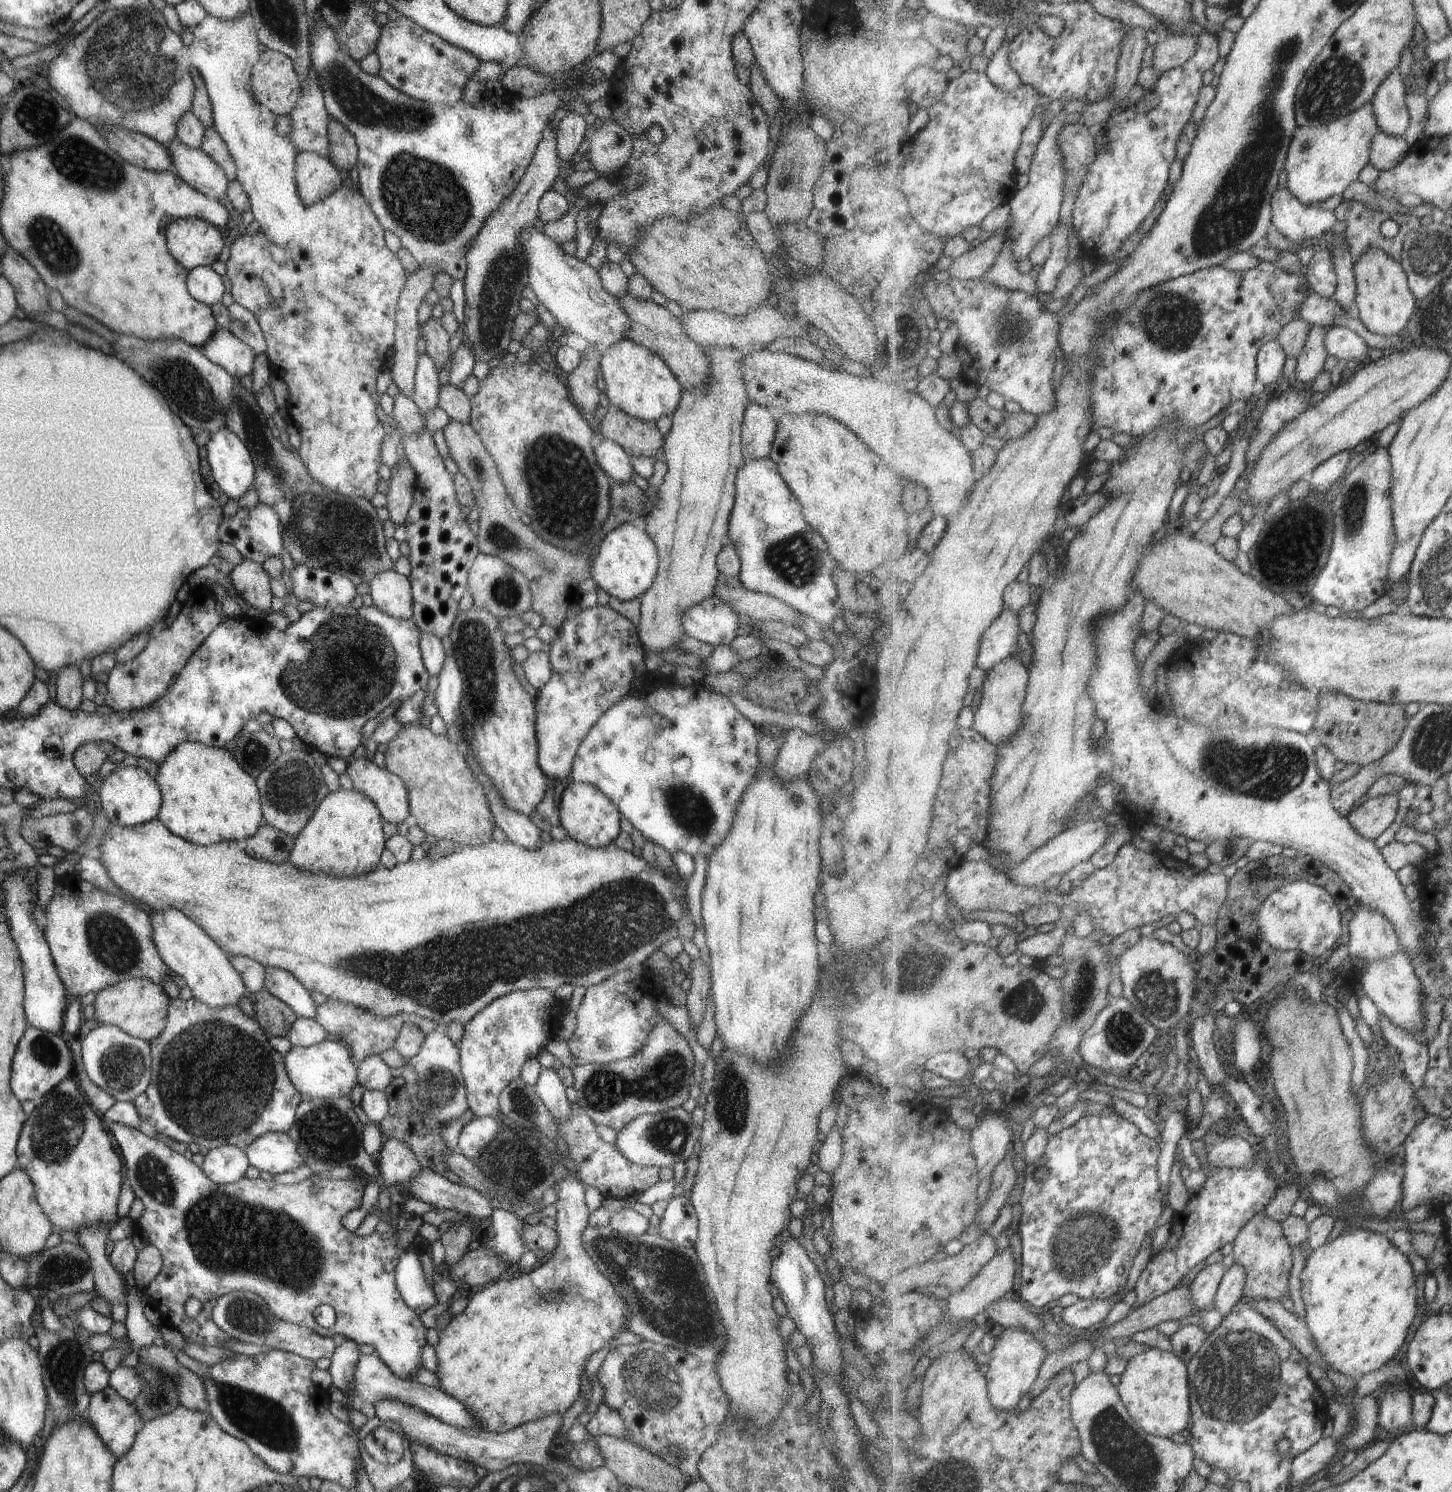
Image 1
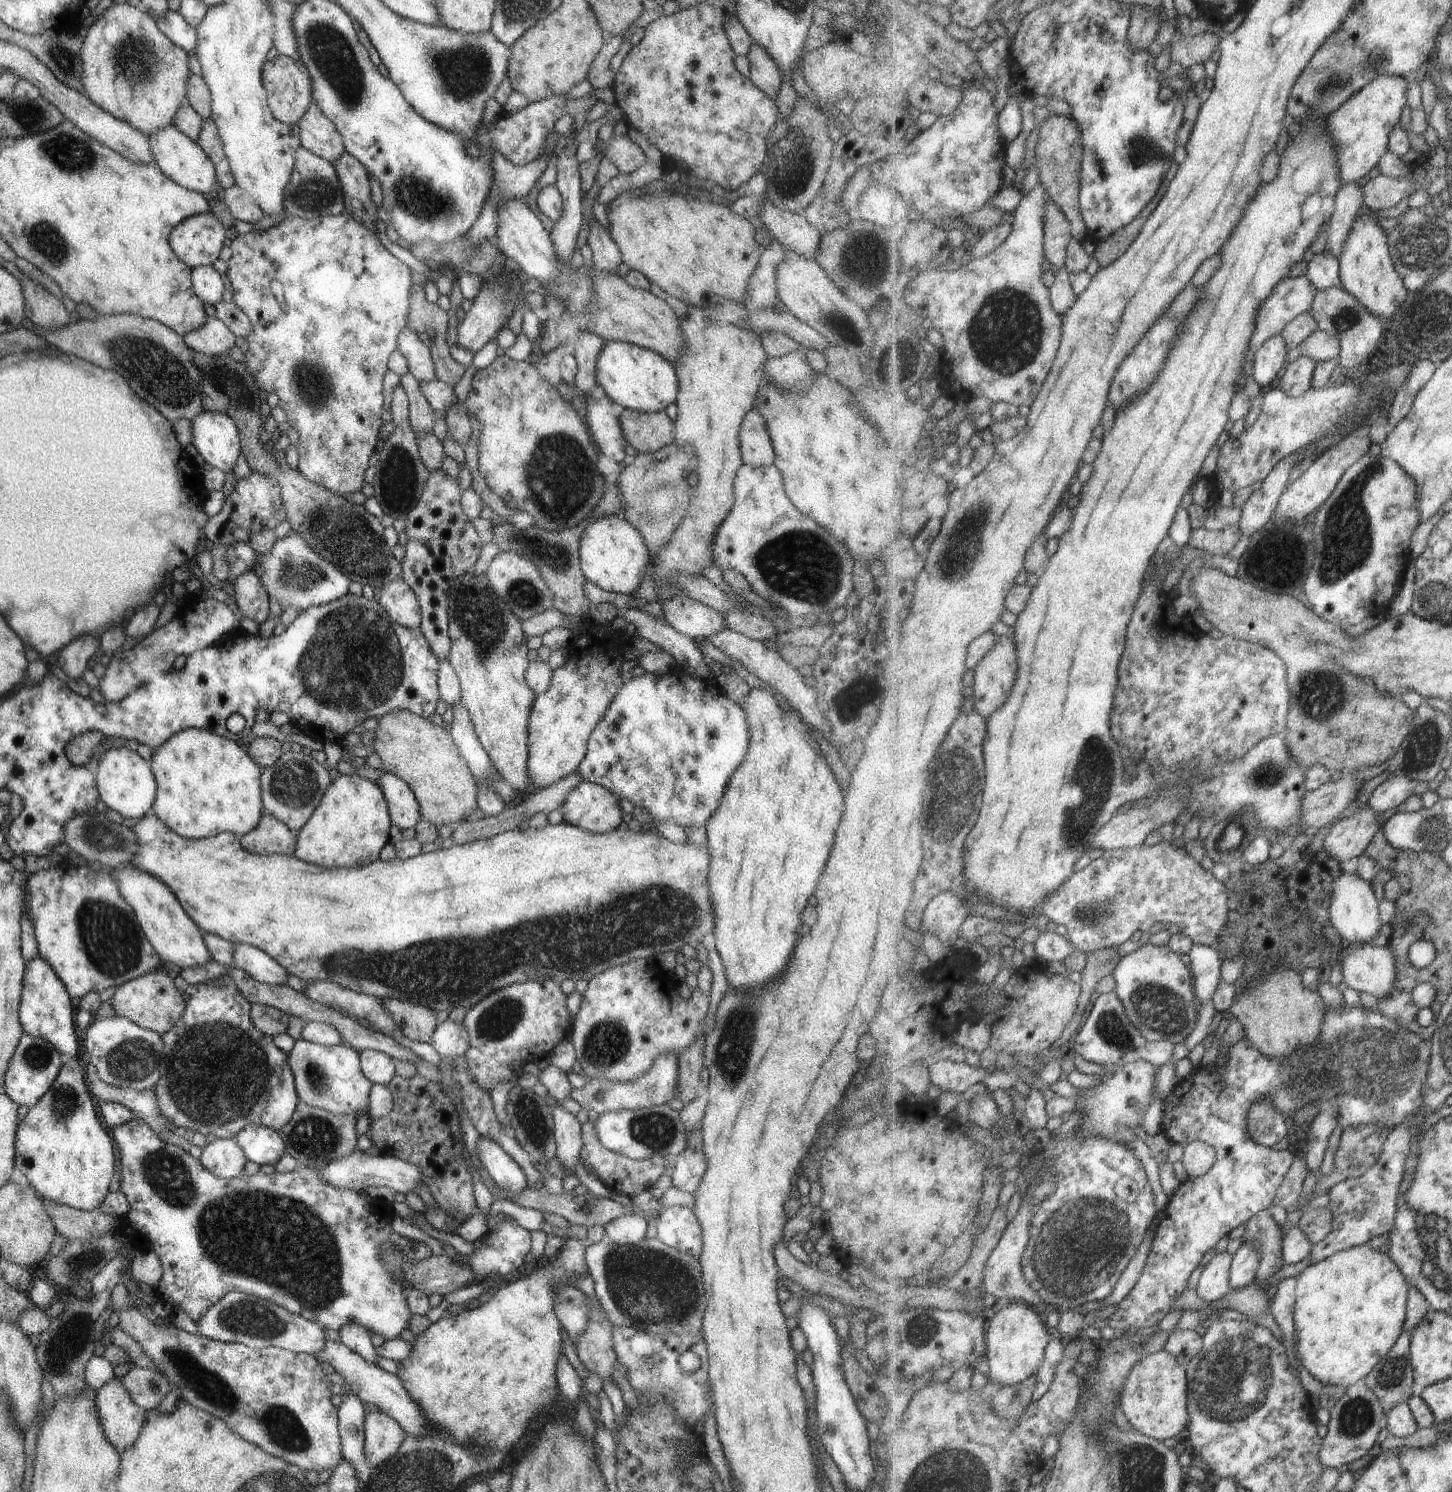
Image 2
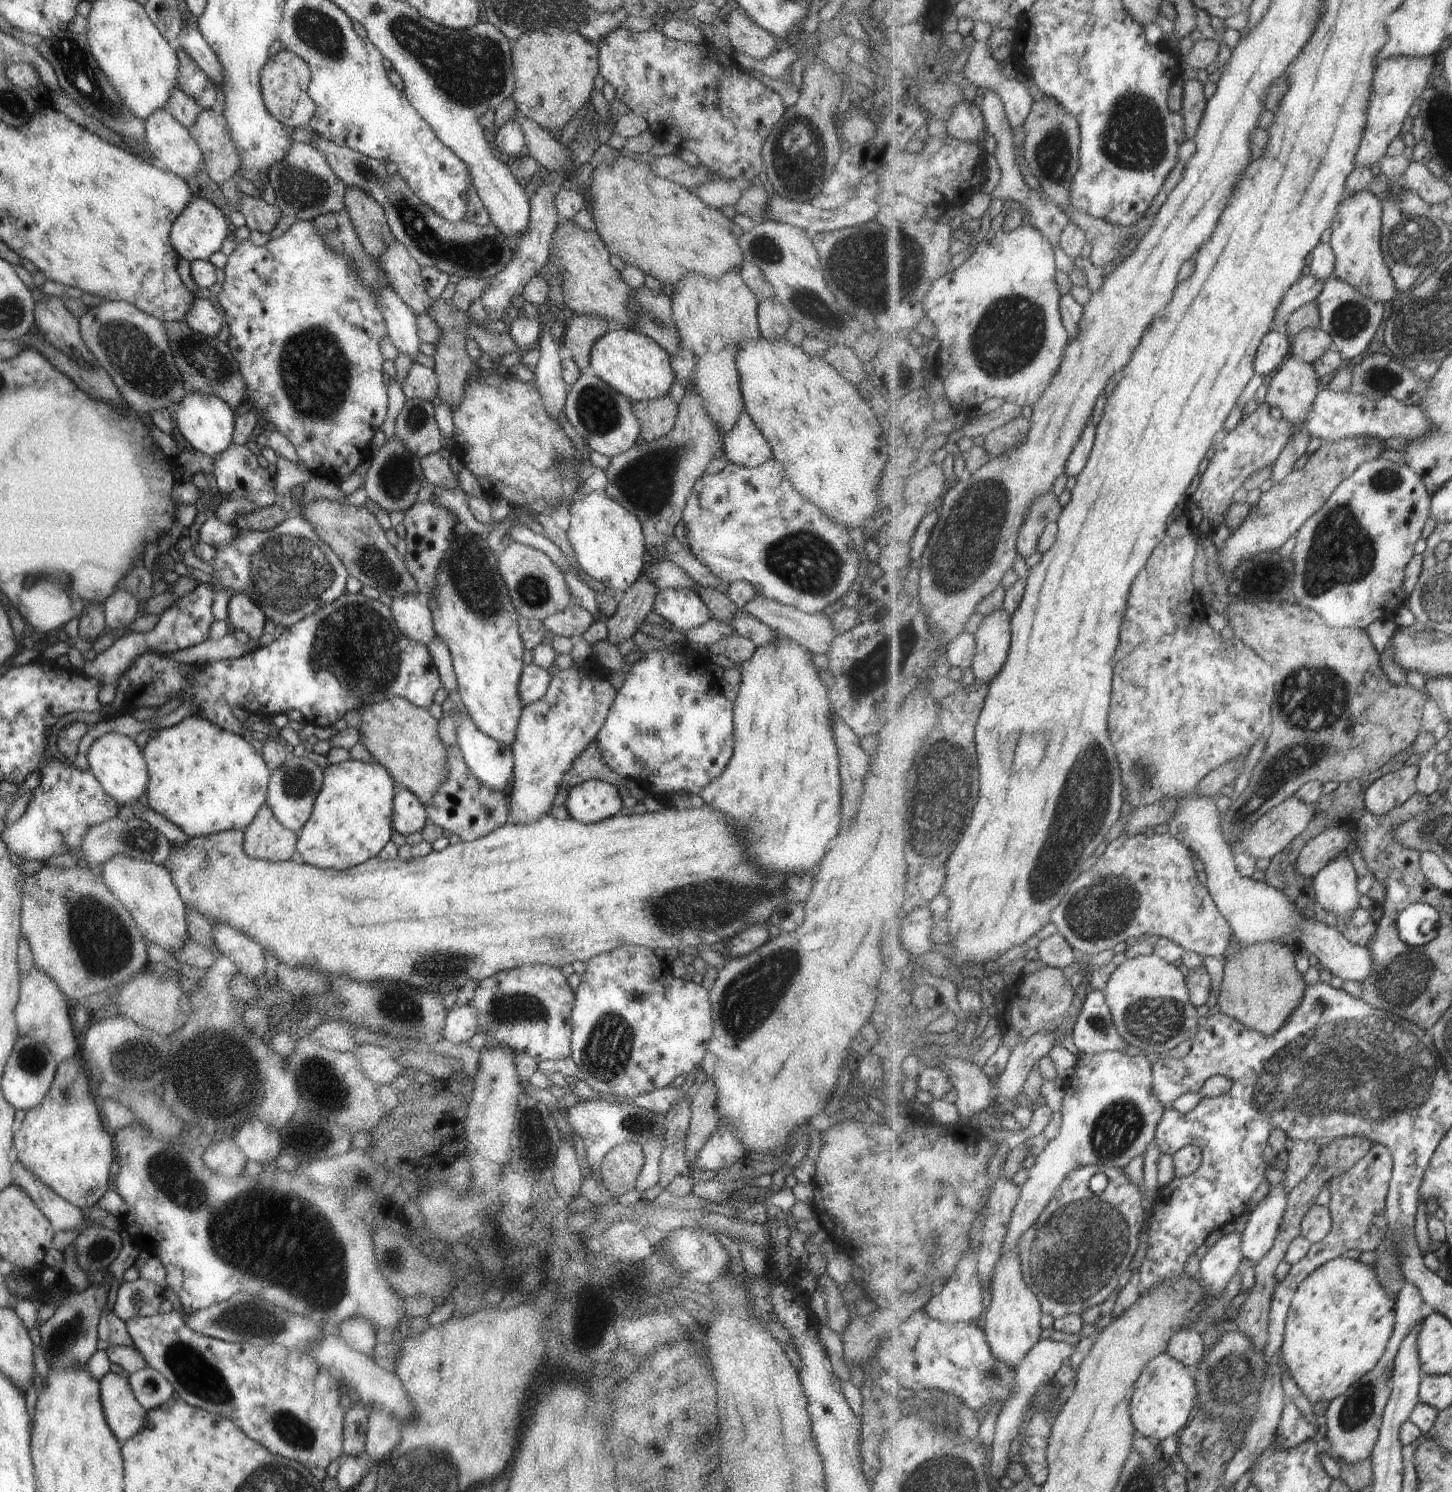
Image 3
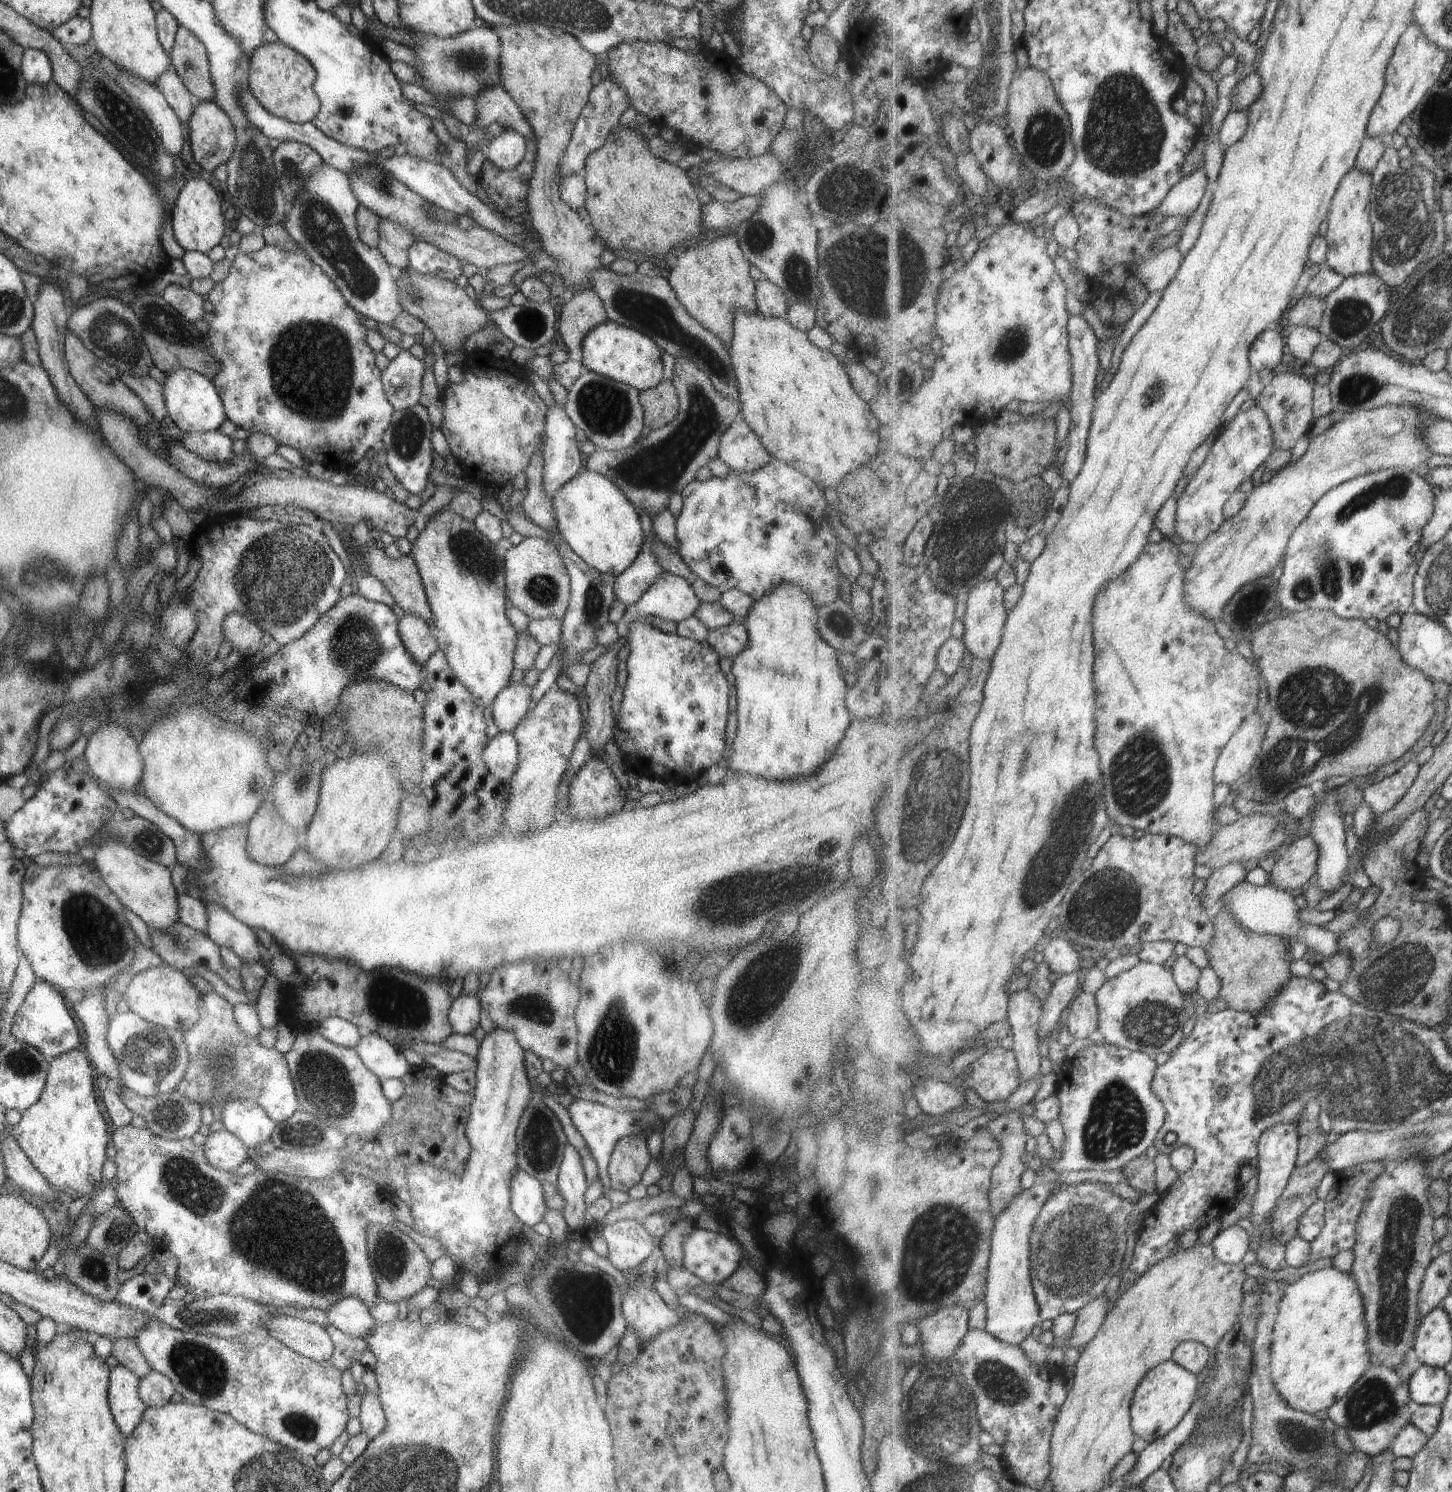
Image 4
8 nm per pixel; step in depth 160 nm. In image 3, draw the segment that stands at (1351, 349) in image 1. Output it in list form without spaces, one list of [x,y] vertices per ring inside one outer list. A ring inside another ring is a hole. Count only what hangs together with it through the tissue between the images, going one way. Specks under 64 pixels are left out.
[[[1321,328],[1305,330],[1296,336],[1293,342],[1293,356],[1314,364],[1318,362],[1327,352],[1335,351],[1335,344],[1329,332]]]

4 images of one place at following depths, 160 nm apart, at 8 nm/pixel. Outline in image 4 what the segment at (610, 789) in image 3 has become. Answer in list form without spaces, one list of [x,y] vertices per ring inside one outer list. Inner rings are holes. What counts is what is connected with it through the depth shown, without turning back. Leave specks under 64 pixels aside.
[[[590,758],[571,778],[569,805],[583,819],[605,817],[620,812],[627,800],[608,762]]]

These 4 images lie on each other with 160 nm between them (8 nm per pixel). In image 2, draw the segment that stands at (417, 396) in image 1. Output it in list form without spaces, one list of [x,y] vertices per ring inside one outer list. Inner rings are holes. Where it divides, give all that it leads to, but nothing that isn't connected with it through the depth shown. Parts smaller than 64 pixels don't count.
[[[405,324],[396,336],[396,349],[405,357],[408,372],[417,382],[434,378],[435,369],[430,350],[419,340],[419,333]]]

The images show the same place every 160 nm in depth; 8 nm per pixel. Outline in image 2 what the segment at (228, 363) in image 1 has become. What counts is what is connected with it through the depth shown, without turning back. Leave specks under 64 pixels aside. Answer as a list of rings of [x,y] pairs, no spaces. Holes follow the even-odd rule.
[[[205,317],[202,326],[188,332],[183,339],[188,348],[201,359],[206,356],[227,355],[235,342],[238,342],[227,325],[217,317]]]

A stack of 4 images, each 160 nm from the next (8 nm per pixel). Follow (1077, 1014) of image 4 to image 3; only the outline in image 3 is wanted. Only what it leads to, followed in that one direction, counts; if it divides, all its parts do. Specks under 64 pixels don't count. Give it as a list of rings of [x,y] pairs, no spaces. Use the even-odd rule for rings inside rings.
[[[1094,990],[1082,1004],[1072,1038],[1079,1052],[1091,1055],[1106,1051],[1121,1052],[1131,1046],[1115,1026],[1114,1013],[1106,994]]]

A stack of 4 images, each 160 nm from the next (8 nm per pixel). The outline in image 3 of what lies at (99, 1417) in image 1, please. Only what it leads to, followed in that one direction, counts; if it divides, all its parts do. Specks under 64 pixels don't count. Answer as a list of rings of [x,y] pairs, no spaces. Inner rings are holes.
[[[107,1372],[98,1380],[105,1422],[115,1440],[123,1444],[144,1426],[146,1410],[135,1400],[127,1379]]]

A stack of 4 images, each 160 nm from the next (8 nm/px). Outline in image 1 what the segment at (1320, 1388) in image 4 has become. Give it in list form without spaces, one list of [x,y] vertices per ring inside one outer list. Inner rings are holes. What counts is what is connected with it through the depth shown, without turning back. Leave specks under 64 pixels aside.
[[[1352,1228],[1333,1241],[1314,1250],[1307,1258],[1299,1278],[1305,1308],[1304,1320],[1316,1342],[1327,1369],[1358,1380],[1379,1370],[1405,1346],[1413,1320],[1417,1316],[1415,1271],[1409,1257],[1389,1242],[1390,1233],[1374,1233]]]

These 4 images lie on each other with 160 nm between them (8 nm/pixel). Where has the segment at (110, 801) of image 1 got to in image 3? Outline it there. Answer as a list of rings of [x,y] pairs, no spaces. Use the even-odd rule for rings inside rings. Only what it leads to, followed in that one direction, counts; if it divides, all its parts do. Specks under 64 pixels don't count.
[[[107,732],[91,742],[86,757],[89,772],[99,782],[105,794],[115,800],[118,806],[132,804],[137,807],[137,800],[142,793],[145,793],[149,776],[147,764],[133,738],[117,732]]]

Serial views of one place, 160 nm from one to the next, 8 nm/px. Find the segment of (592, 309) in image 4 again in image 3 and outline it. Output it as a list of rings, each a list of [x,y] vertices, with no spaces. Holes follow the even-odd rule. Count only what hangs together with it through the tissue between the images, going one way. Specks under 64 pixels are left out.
[[[573,314],[573,317],[565,322],[562,349],[581,372],[589,366],[591,346],[610,328],[608,322],[597,316]]]

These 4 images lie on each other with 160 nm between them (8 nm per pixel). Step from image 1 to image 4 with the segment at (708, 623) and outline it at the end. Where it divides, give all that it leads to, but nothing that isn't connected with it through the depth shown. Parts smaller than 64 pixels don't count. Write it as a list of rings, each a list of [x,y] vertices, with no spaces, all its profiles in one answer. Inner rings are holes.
[[[663,572],[646,588],[639,600],[625,608],[616,626],[624,628],[631,621],[647,615],[677,624],[693,616],[699,604],[700,601],[695,597],[690,584],[683,578]]]

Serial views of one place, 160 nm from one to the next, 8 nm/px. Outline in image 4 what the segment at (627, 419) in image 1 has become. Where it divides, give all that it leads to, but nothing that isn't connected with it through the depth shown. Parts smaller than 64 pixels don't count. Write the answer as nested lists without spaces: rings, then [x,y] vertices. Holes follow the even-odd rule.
[[[661,380],[655,388],[638,392],[639,404],[643,408],[643,424],[651,430],[668,424],[677,414],[678,400],[670,380]]]

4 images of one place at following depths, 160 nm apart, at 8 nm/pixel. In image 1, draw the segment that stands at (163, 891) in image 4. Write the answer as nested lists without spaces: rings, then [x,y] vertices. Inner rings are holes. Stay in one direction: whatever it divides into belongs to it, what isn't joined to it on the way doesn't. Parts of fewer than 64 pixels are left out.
[[[175,908],[153,909],[149,918],[153,942],[169,975],[179,975],[191,990],[192,997],[211,1008],[221,1008],[239,1005],[239,999],[247,996],[243,979],[230,965],[226,954],[197,924],[193,924]]]

